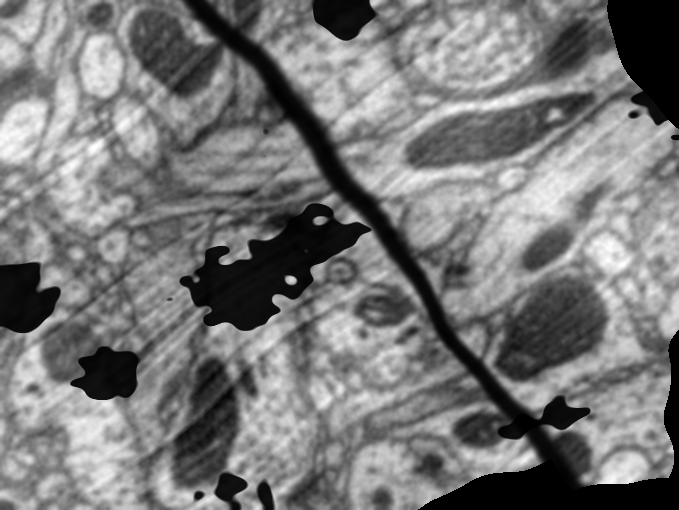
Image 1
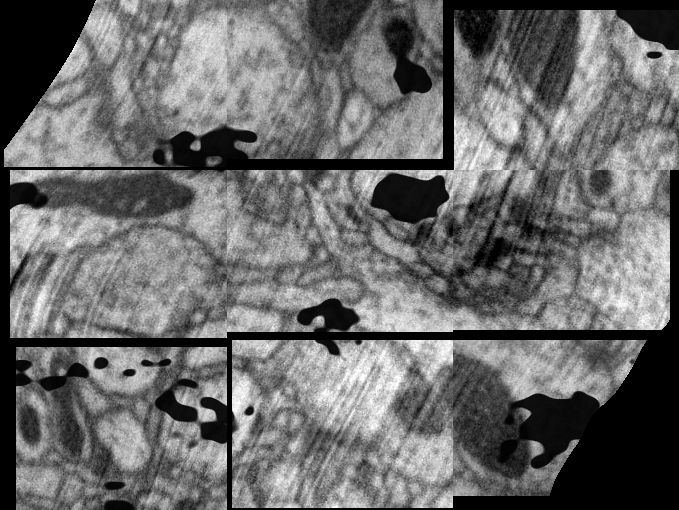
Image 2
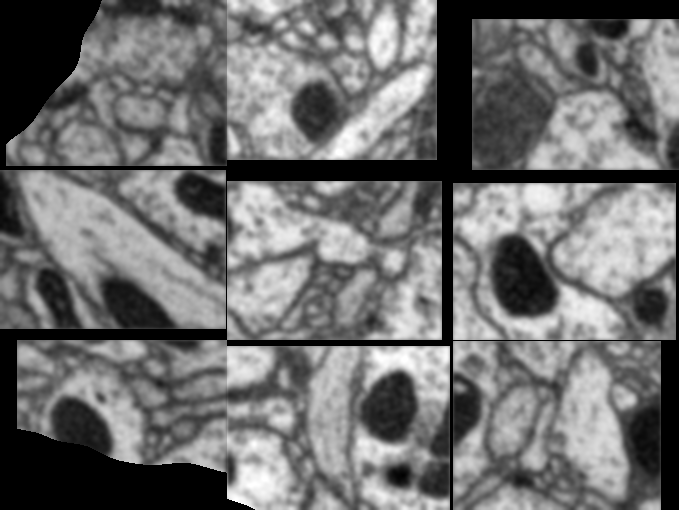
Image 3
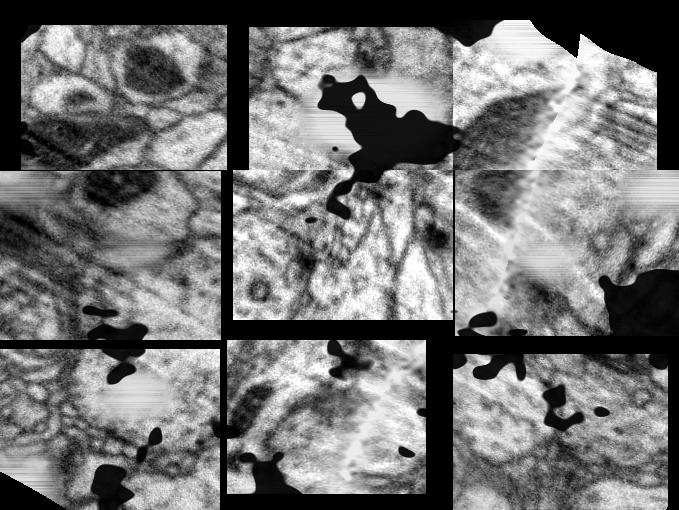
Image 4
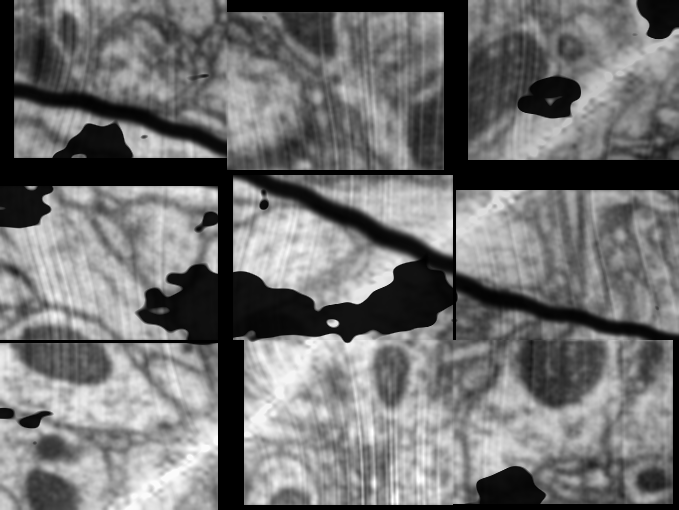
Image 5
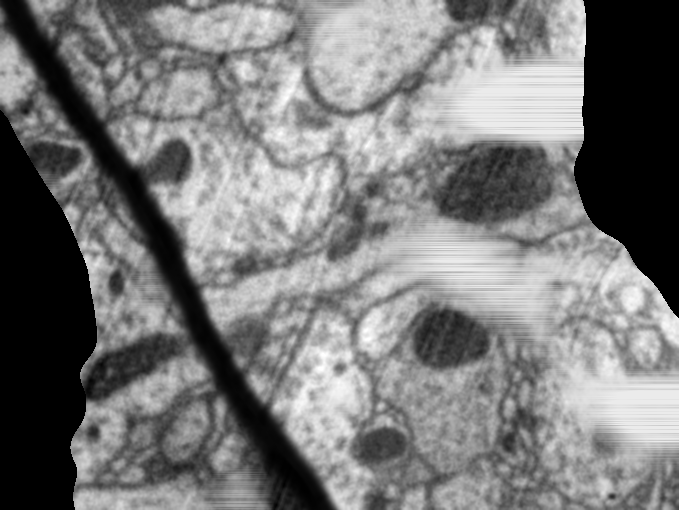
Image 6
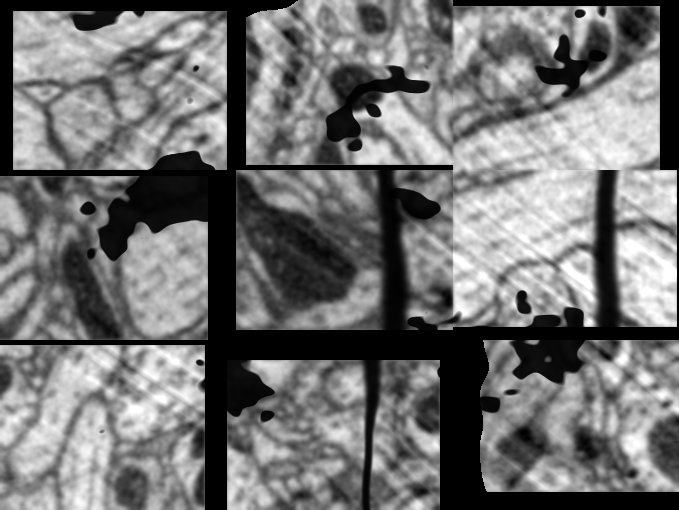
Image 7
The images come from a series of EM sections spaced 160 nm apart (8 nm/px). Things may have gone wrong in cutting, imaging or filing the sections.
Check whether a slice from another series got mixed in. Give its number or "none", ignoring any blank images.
none

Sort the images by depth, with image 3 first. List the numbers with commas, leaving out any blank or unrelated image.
3, 6, 4, 2, 1, 5, 7

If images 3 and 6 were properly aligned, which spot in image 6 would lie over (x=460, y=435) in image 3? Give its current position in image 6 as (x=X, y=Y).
(x=138, y=154)

